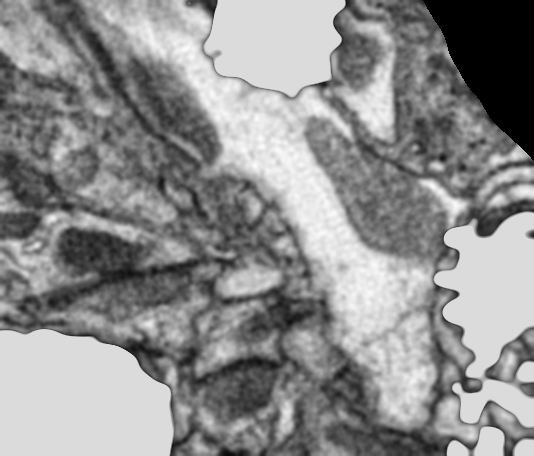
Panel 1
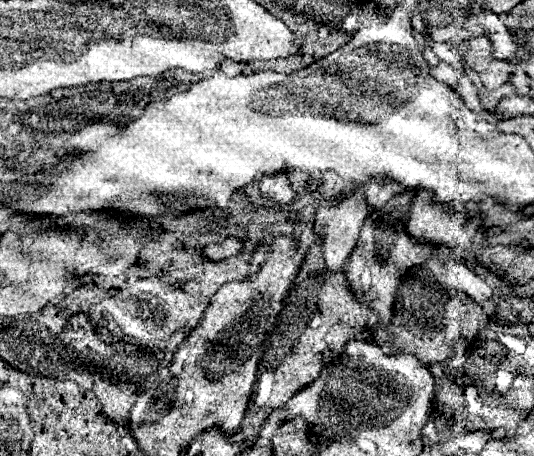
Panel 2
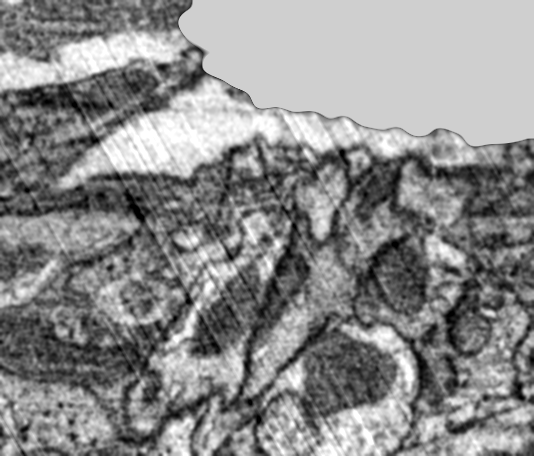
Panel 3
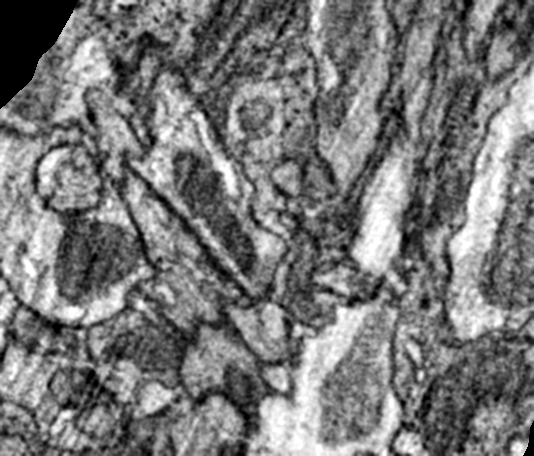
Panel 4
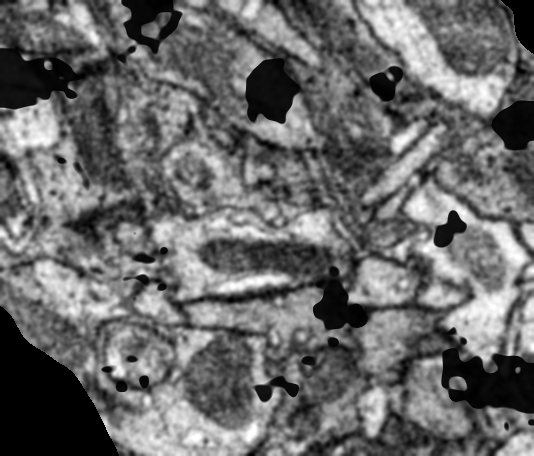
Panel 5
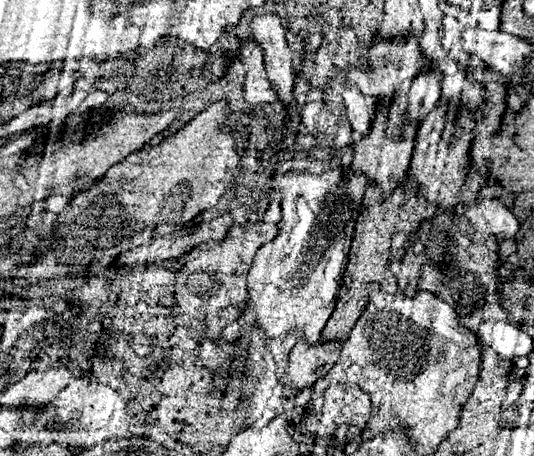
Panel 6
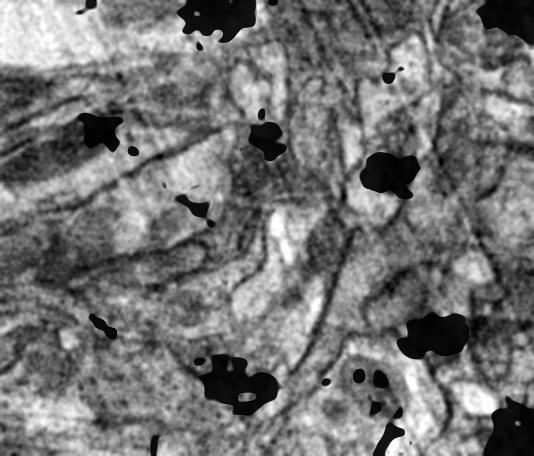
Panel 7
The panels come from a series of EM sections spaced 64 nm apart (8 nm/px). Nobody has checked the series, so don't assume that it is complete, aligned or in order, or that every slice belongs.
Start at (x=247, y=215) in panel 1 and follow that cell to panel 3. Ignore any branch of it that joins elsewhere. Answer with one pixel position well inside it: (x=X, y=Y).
(x=247, y=161)

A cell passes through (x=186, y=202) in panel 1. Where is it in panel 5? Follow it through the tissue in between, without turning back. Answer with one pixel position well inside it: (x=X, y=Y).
(x=255, y=172)

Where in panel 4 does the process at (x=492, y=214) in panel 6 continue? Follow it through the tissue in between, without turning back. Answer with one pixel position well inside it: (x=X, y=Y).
(x=154, y=398)

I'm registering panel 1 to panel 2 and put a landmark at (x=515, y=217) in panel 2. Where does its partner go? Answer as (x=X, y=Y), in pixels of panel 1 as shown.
(x=368, y=413)

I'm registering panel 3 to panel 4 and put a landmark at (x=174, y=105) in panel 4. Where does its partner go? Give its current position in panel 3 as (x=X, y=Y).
(x=173, y=370)

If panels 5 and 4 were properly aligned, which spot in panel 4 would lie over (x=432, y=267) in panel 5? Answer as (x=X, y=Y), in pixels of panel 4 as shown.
(x=313, y=372)

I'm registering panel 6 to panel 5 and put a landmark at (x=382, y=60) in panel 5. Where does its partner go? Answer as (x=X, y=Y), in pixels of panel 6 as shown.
(x=178, y=69)

